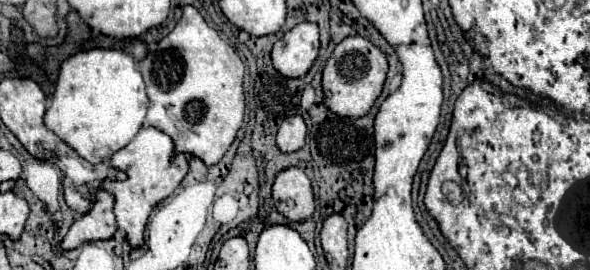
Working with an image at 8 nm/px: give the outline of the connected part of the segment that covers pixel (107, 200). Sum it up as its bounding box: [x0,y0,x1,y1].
[61,189,117,251]

